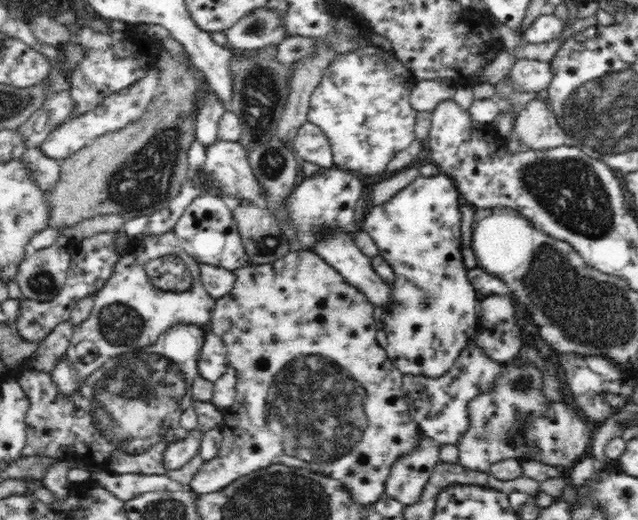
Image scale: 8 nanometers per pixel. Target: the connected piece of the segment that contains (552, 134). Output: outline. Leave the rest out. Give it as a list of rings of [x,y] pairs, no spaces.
[[[535,97],[534,101],[529,101],[517,112],[512,138],[518,138],[521,145],[538,151],[564,144],[566,133],[548,105],[540,101],[540,97]]]

